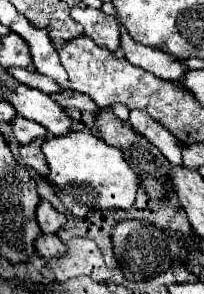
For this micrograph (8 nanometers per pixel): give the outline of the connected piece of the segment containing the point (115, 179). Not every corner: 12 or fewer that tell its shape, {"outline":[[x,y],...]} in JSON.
{"outline":[[88,131],[46,139],[48,181],[72,215],[130,209],[140,179]]}

